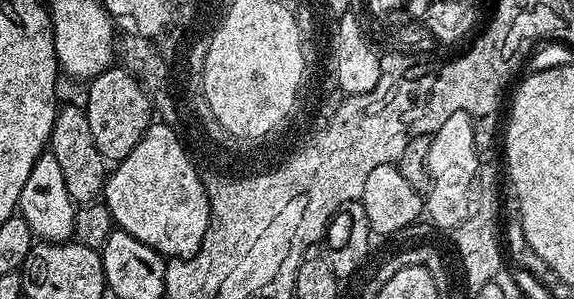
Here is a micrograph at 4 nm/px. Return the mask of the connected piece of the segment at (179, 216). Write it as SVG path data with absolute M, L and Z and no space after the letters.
M161 121L151 122L144 137L136 145L136 149L132 149L132 153L128 153L128 157L124 157L107 174L104 202L112 213L115 224L121 230L132 233L132 237L144 241L144 245L148 245L163 257L192 258L204 241L204 233L208 233L210 224L208 193L205 192L202 179L196 173L194 163L183 147L182 140L169 125Z

